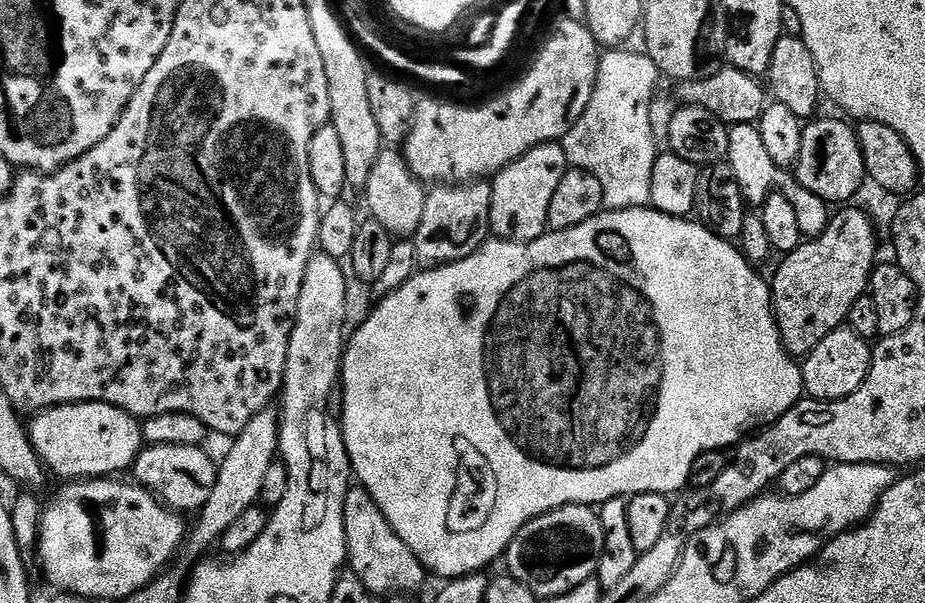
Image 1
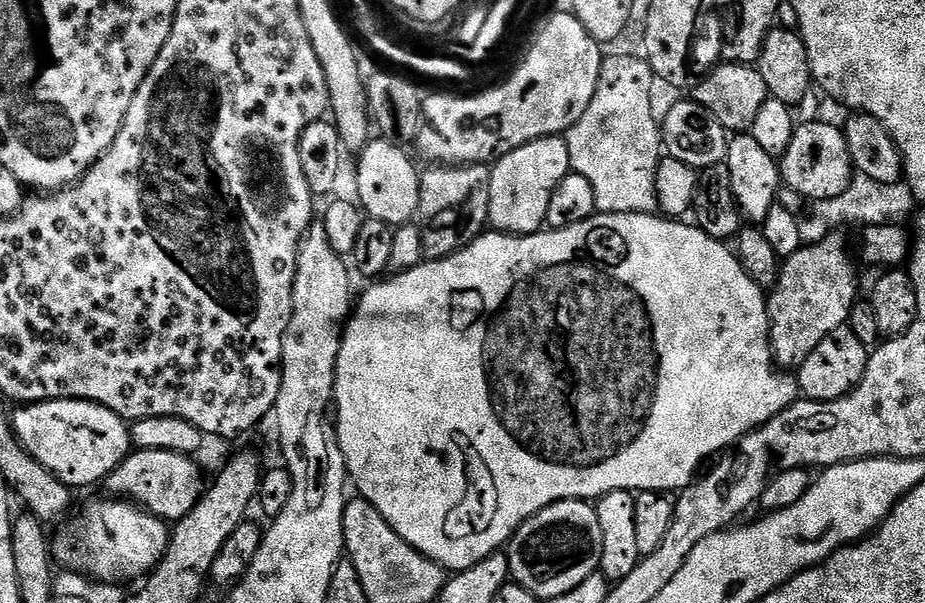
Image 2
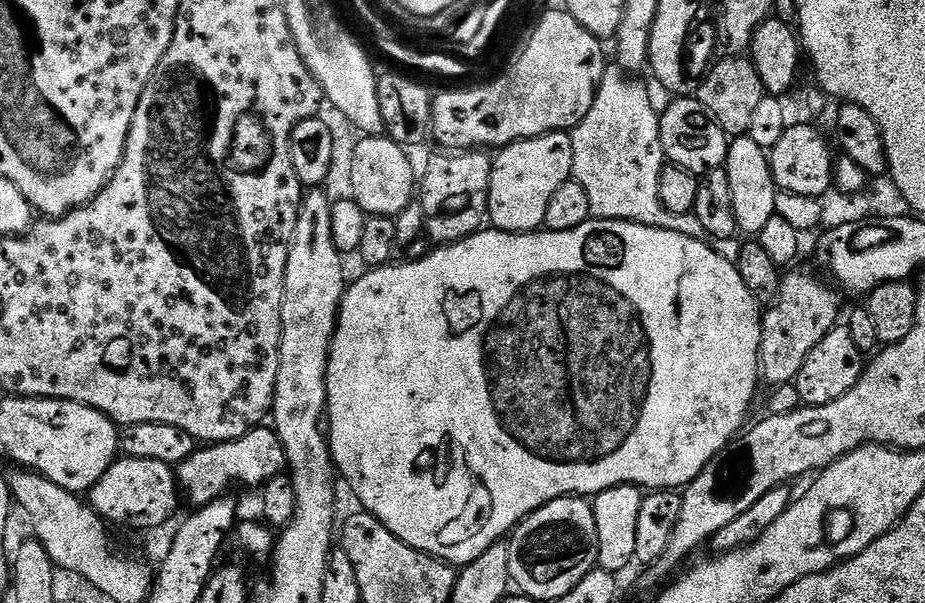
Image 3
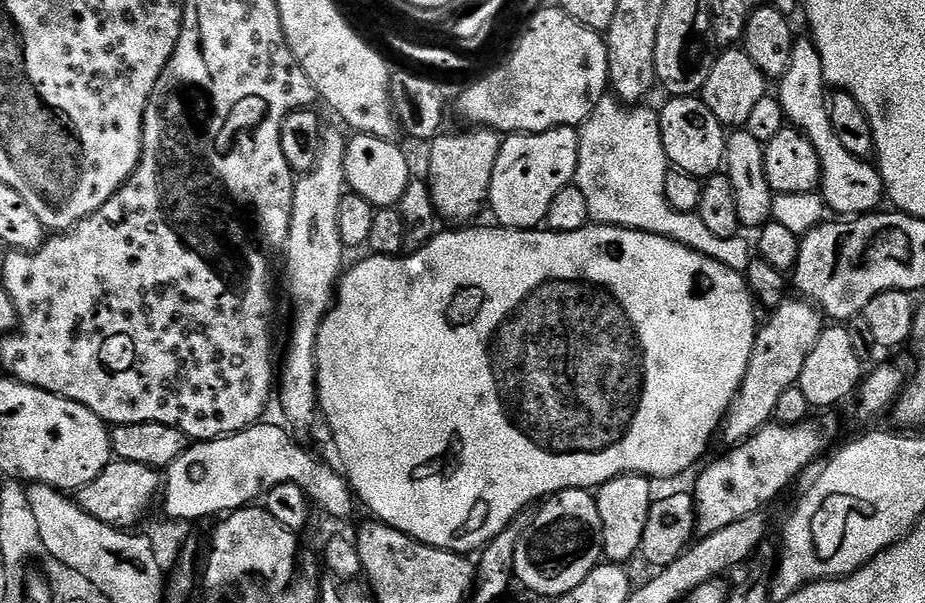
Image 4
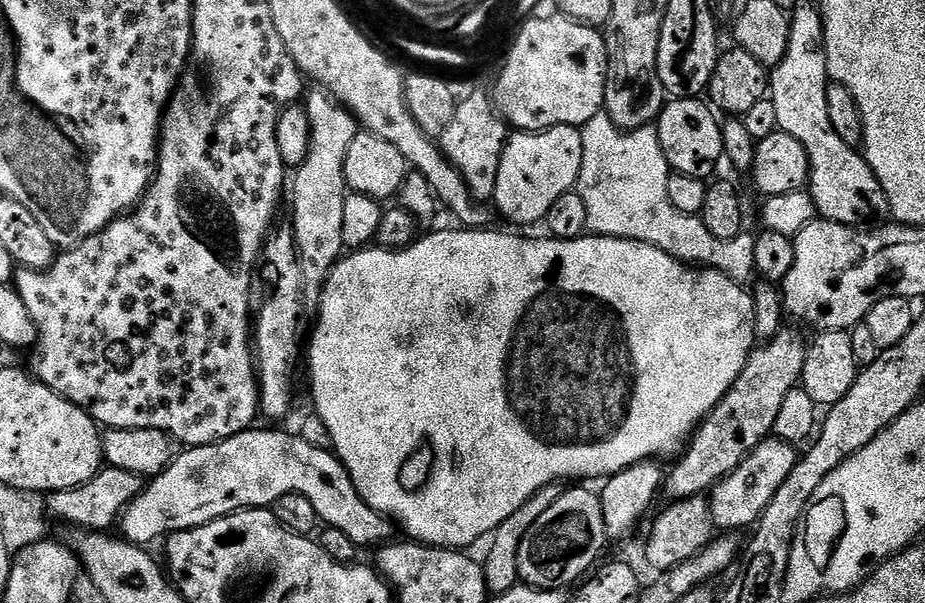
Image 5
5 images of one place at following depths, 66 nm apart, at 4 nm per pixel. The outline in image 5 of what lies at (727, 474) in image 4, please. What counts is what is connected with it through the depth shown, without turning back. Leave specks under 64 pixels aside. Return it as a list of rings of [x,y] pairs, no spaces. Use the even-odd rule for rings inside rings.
[[[769,438],[762,441],[728,476],[723,476],[710,492],[713,525],[720,530],[751,529],[766,506],[770,506],[770,498],[774,498],[778,486],[782,486],[790,470],[794,470],[798,459],[795,450],[791,443]]]

